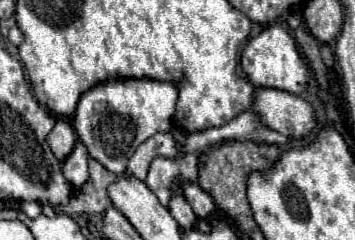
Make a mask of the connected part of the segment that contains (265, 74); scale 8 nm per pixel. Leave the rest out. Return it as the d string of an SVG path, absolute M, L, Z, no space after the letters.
M280 24L268 26L258 36L250 38L242 52L240 64L242 64L242 70L246 72L248 80L254 86L278 88L278 90L284 90L290 94L300 94L300 92L304 92L306 82L308 82L308 66L304 64L294 38Z

